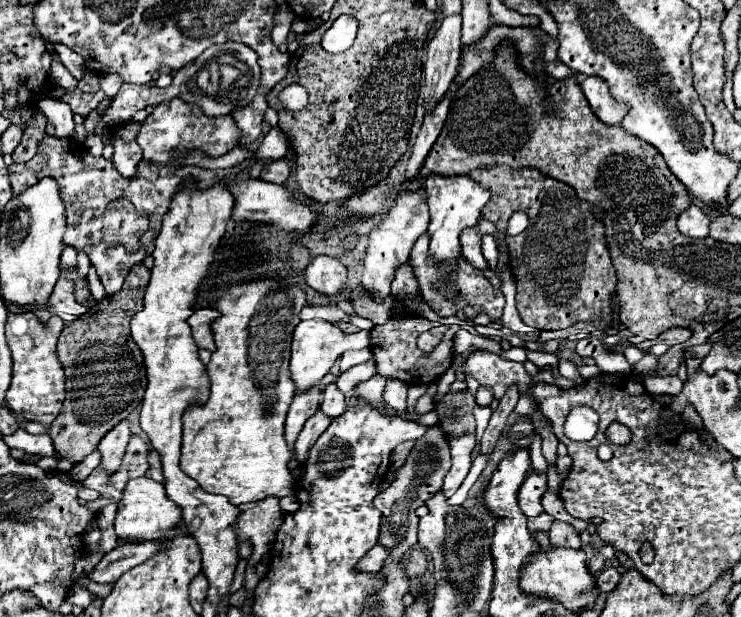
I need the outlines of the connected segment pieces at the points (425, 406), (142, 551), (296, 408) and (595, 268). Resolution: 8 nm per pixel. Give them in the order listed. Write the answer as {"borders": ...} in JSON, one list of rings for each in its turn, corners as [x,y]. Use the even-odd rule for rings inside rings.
{"borders":[[[[430,384],[428,392],[416,402],[416,412],[418,412],[418,414],[426,414],[426,412],[434,410],[434,404],[432,404],[432,396],[434,396],[434,392],[436,392],[436,384]]],[[[124,542],[112,552],[108,552],[100,564],[88,574],[92,582],[98,584],[112,584],[116,582],[126,570],[142,564],[156,552],[160,552],[162,544],[160,542]]],[[[314,384],[314,388],[306,388],[306,392],[296,392],[286,418],[286,442],[290,452],[294,452],[294,442],[304,426],[304,422],[316,414],[322,400],[322,386]]],[[[492,166],[482,170],[472,170],[470,176],[492,192],[492,198],[484,206],[482,216],[490,220],[498,230],[506,230],[510,216],[518,210],[526,212],[530,218],[528,236],[506,238],[510,266],[514,268],[512,274],[518,284],[516,308],[520,312],[522,322],[538,330],[562,330],[584,320],[584,322],[594,322],[600,330],[608,330],[608,326],[612,324],[612,294],[616,290],[618,280],[604,240],[604,224],[596,218],[592,206],[584,200],[580,204],[580,198],[576,196],[576,190],[572,186],[554,180],[534,168],[512,170],[508,166]]]]}

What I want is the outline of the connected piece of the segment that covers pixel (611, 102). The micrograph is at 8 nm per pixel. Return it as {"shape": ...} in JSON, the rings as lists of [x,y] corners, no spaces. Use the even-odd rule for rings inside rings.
{"shape":[[[584,78],[580,82],[586,98],[588,98],[588,104],[592,108],[592,112],[596,114],[598,120],[602,120],[604,124],[608,126],[614,126],[614,124],[620,124],[624,120],[624,116],[628,114],[628,106],[626,104],[620,104],[616,102],[610,92],[608,92],[608,86],[604,80],[598,80],[598,78]]]}

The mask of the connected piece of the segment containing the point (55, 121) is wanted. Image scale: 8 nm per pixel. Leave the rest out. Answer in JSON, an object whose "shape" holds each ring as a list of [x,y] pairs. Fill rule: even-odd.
{"shape":[[[44,98],[38,104],[40,112],[46,116],[46,134],[56,136],[56,138],[68,138],[74,136],[74,120],[72,120],[72,110],[64,100],[54,100],[54,98]]]}

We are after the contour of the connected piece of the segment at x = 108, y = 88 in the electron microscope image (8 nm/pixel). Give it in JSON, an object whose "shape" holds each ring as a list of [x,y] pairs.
{"shape":[[[102,74],[100,76],[100,88],[106,92],[106,96],[108,98],[114,98],[116,96],[116,92],[120,90],[120,86],[122,86],[122,78],[118,76],[118,74]]]}

